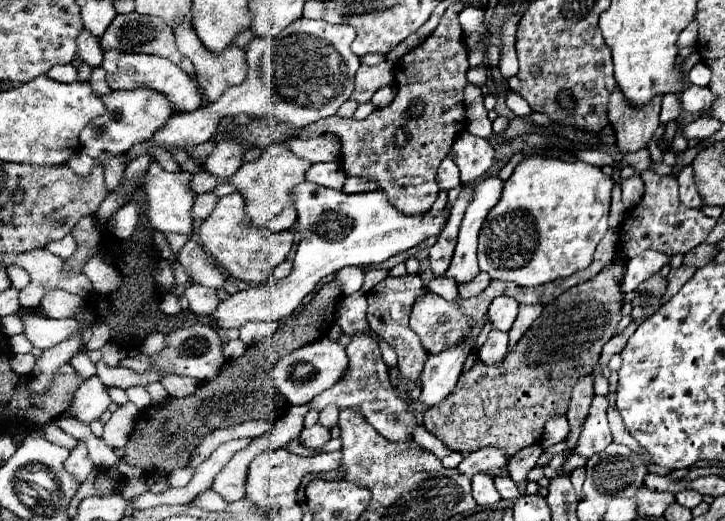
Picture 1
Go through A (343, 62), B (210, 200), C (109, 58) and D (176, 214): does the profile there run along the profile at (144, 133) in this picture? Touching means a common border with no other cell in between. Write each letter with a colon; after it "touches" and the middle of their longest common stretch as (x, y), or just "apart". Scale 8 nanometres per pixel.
A: touches (129, 147)
B: apart
C: touches (150, 89)
D: apart

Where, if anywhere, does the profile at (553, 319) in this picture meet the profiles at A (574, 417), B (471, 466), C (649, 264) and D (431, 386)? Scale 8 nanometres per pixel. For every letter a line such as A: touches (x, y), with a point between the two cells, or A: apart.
A: touches (572, 388)
B: touches (492, 447)
C: touches (621, 277)
D: touches (449, 393)

